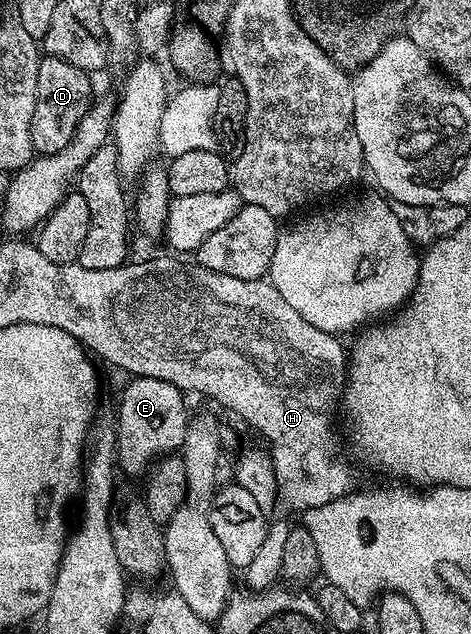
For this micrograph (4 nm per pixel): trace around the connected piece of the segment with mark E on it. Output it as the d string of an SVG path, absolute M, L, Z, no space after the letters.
M138 376L127 381L124 393L120 396L120 412L116 416L116 462L121 473L128 476L143 477L154 461L162 456L179 453L184 447L184 439L188 433L190 415L184 405L185 393L170 382L162 382L158 378Z

